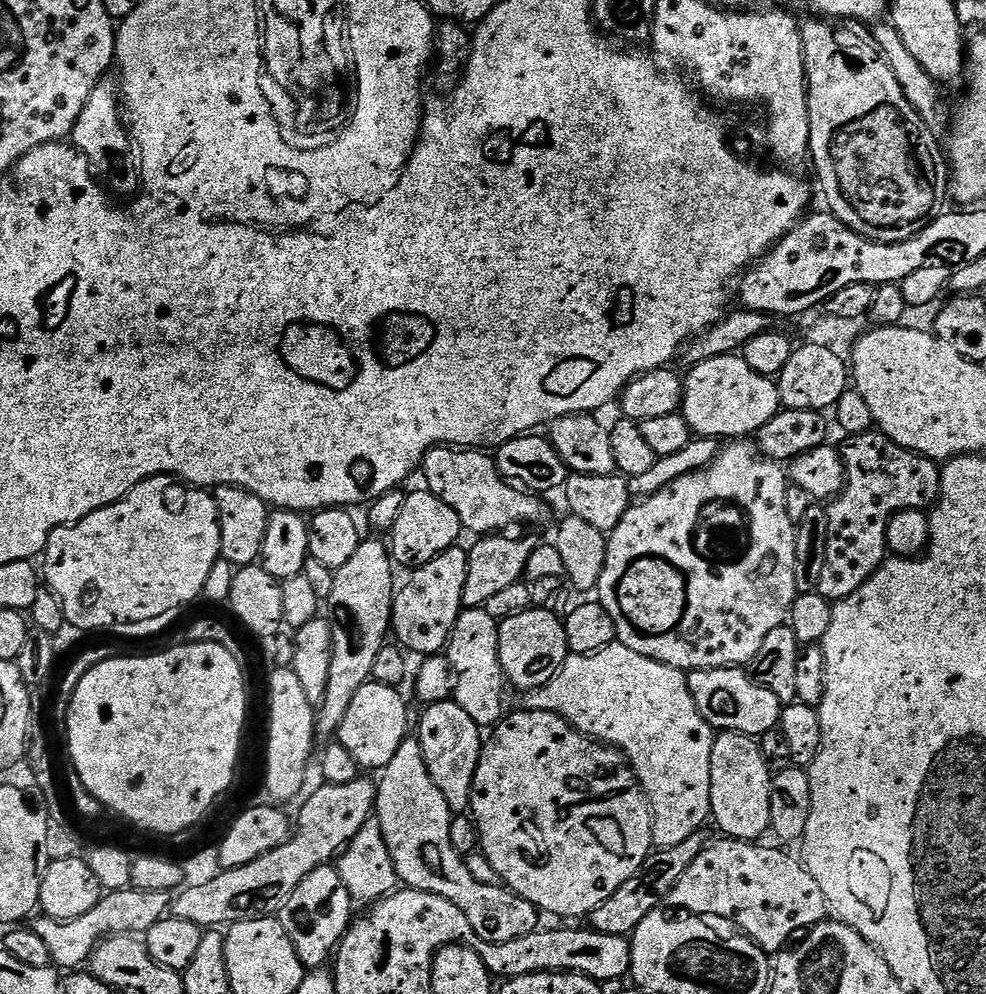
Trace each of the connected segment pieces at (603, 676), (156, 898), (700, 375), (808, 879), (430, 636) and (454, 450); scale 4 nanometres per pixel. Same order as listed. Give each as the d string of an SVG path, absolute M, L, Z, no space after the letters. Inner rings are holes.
M616 640L598 651L570 654L546 686L527 693L523 700L525 709L558 714L585 735L624 753L652 806L652 843L657 849L678 846L678 842L686 842L690 834L701 831L707 825L704 823L709 823L712 810L710 754L714 730L706 718L698 714L688 677L680 669L646 658Z
M129 886L120 892L101 895L98 906L94 906L90 914L82 914L82 918L51 920L48 916L41 915L40 921L35 921L34 927L38 938L43 938L46 946L50 946L50 958L57 969L80 970L91 961L92 952L100 941L107 940L110 936L148 932L150 926L154 926L154 922L169 915L172 897L173 893L170 892L138 890Z
M733 354L710 358L706 362L695 365L689 372L692 373L686 376L684 380L682 415L684 421L691 426L697 437L732 436L728 438L748 438L759 433L760 428L766 426L766 422L770 422L770 418L774 418L782 411L777 381L755 372L744 361L743 355Z
M720 838L709 844L706 850L702 850L702 854L698 854L698 858L694 858L694 862L690 862L690 870L686 870L682 878L678 878L678 886L670 890L667 907L681 908L681 913L701 918L732 916L734 923L744 927L741 928L743 935L769 954L779 953L795 932L803 933L818 924L823 924L829 915L828 903L808 869L797 857L795 860L776 848L759 848L760 846L756 842L731 838Z
M457 546L446 550L438 554L438 558L426 562L426 566L415 569L409 575L412 577L405 584L403 581L395 593L391 631L409 653L417 652L420 658L434 656L447 649L456 619L464 608L468 552L462 548Z
M437 446L431 448L424 456L422 473L427 491L433 492L454 514L458 514L461 525L472 532L479 534L504 534L515 524L544 524L548 520L548 508L543 504L539 495L527 490L521 490L517 485L505 480L496 468L495 459L491 455L480 450L465 450L455 446Z

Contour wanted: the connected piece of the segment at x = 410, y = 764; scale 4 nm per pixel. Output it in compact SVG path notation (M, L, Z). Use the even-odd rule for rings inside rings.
M419 739L404 740L402 746L398 746L398 754L394 754L394 758L390 758L390 762L383 768L381 776L384 777L378 780L374 818L380 823L382 838L386 838L390 858L394 858L396 875L404 888L438 894L453 902L454 906L458 906L458 910L462 910L462 914L466 914L466 922L470 922L474 934L491 944L510 942L514 938L522 938L537 931L539 924L536 923L542 916L531 902L507 886L486 886L478 882L474 874L470 874L467 859L454 849L454 844L450 841L450 826L454 813L428 773Z

